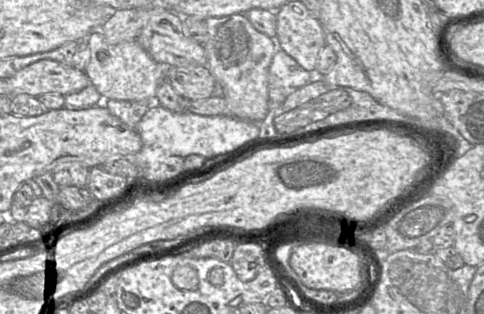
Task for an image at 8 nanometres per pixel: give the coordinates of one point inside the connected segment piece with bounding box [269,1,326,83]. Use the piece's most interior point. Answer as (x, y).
(299, 33)

